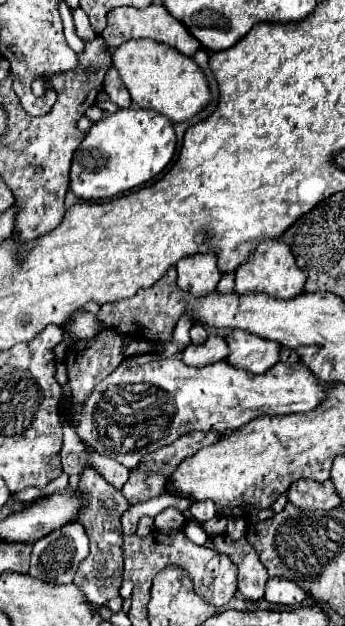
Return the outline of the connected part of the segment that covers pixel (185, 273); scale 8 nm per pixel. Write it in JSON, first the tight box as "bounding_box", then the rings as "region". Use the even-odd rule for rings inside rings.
{"bounding_box":[177,253,223,297],"region":[[[215,253],[189,255],[177,263],[177,271],[179,271],[177,285],[195,297],[215,291],[219,279],[223,277],[223,273],[217,267]]]}

